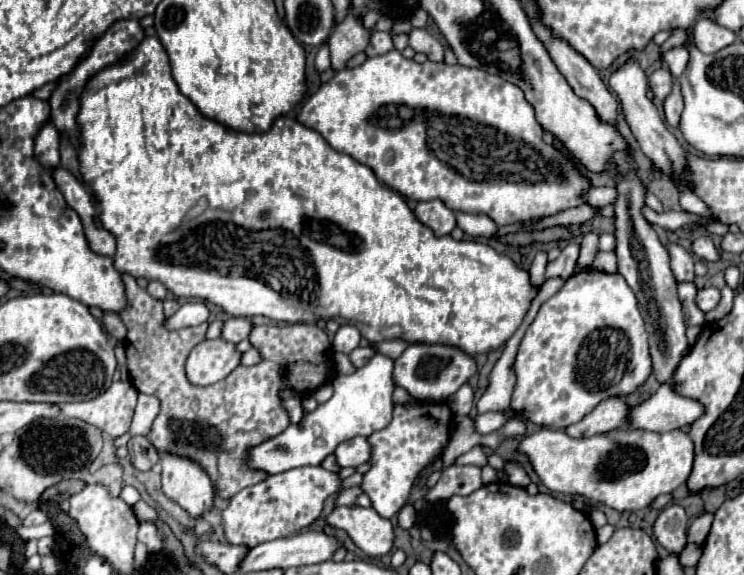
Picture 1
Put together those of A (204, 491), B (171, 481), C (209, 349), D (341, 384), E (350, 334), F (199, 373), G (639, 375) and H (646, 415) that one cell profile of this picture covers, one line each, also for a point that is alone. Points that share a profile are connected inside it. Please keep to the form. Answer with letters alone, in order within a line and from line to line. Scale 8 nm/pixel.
A B
C F
D
E
G
H

